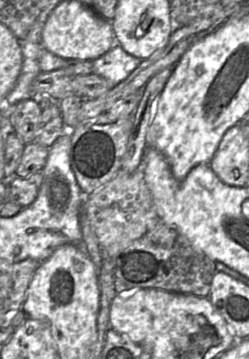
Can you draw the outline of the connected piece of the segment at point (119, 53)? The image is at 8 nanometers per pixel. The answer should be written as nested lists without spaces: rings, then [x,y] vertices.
[[[115,44],[107,53],[92,61],[93,73],[106,79],[114,87],[125,80],[141,60]]]

